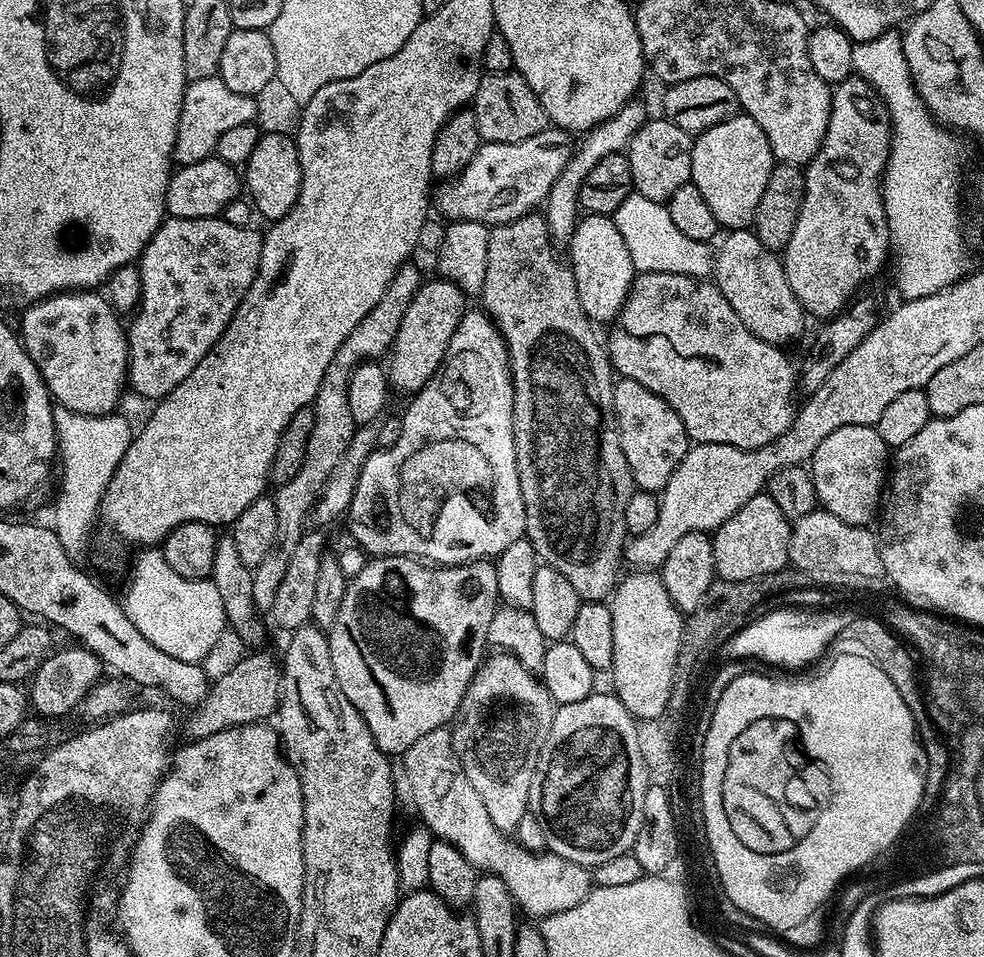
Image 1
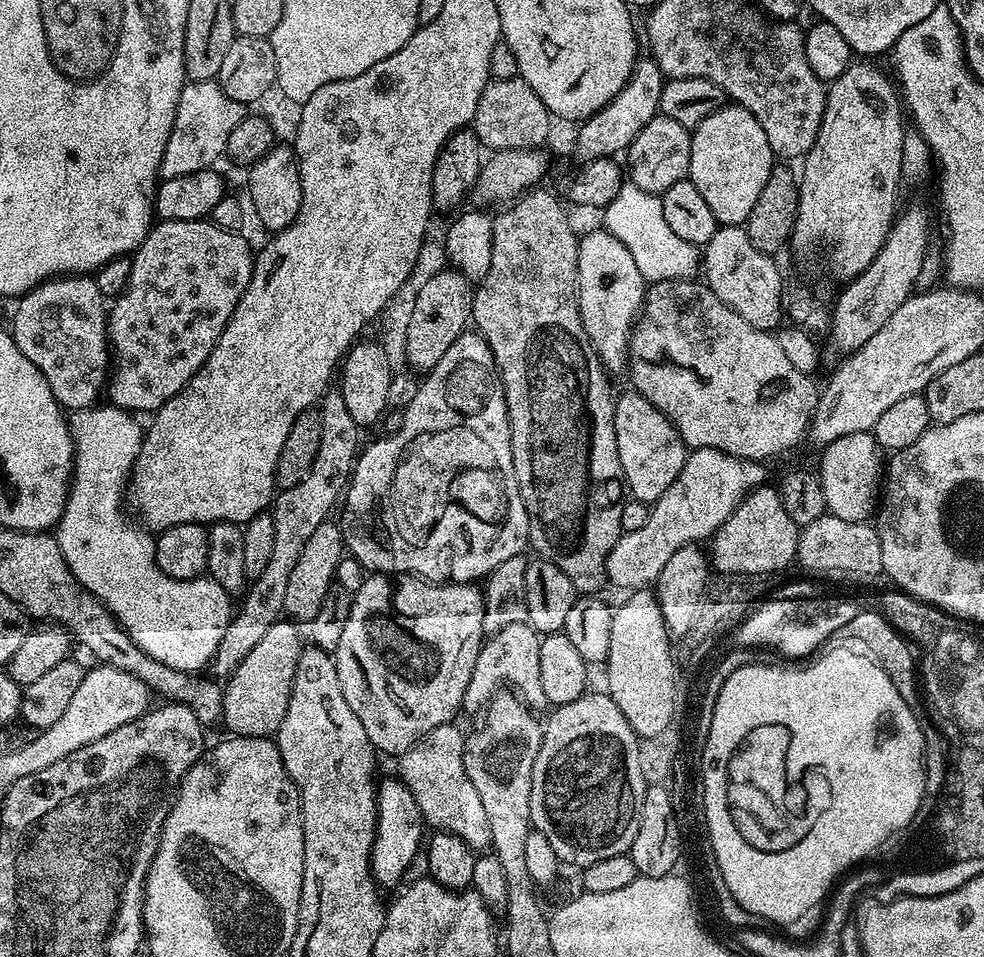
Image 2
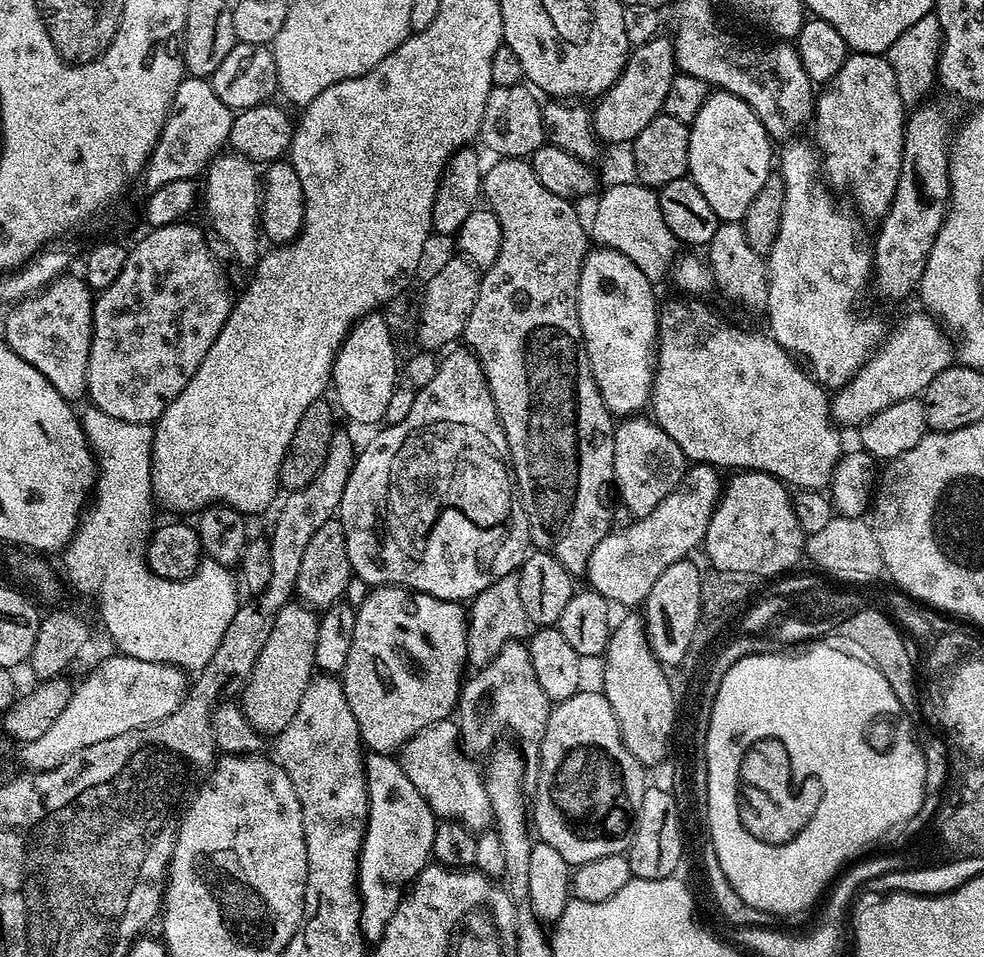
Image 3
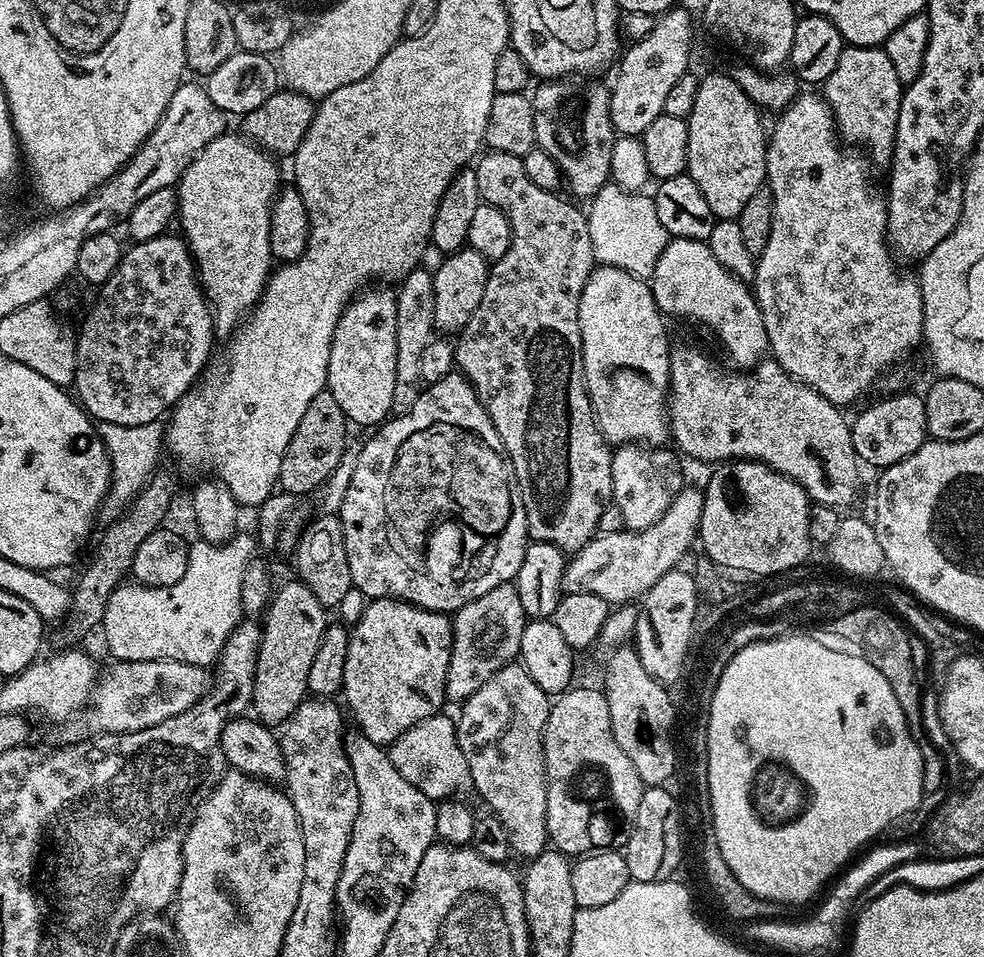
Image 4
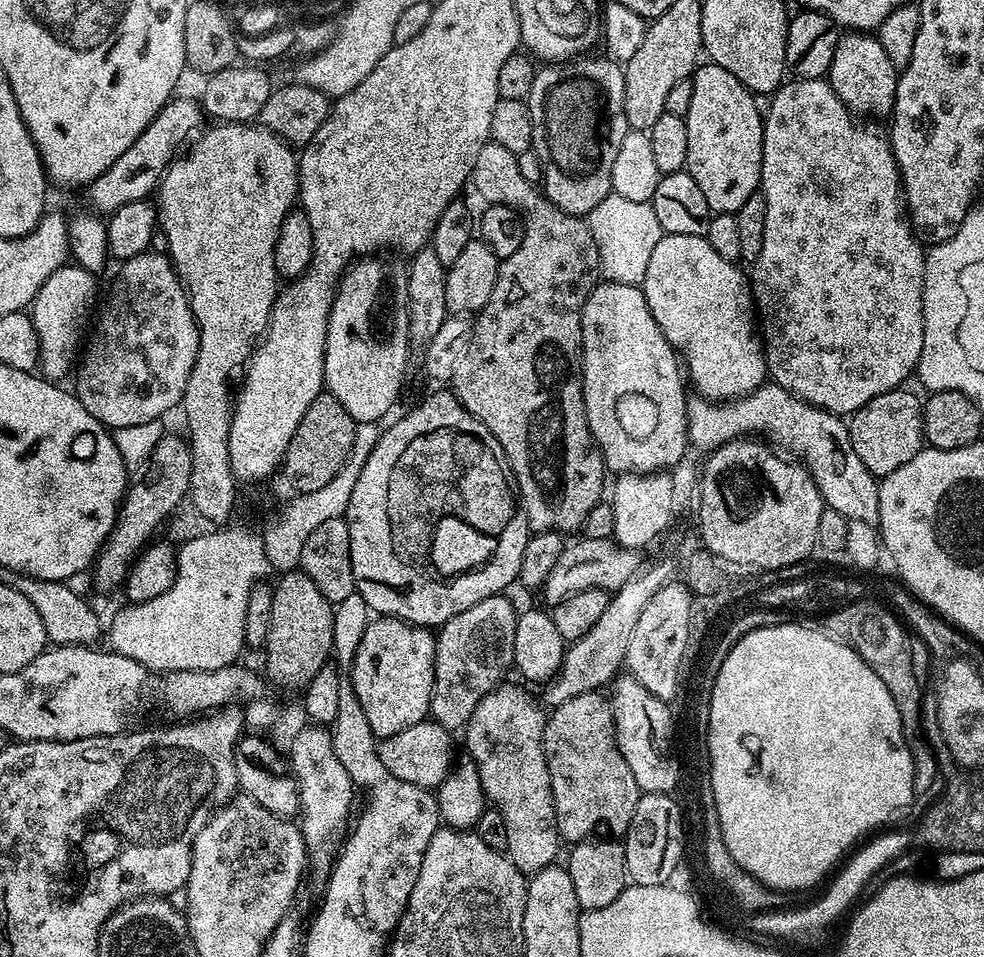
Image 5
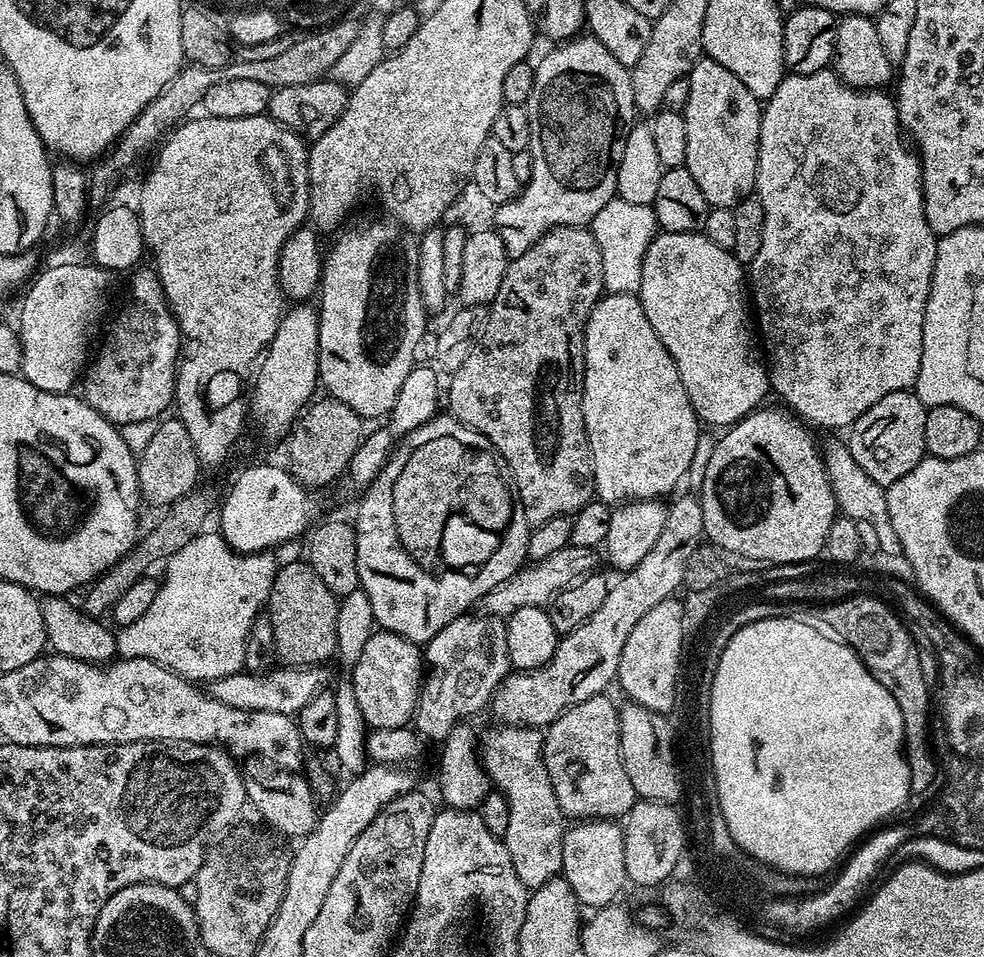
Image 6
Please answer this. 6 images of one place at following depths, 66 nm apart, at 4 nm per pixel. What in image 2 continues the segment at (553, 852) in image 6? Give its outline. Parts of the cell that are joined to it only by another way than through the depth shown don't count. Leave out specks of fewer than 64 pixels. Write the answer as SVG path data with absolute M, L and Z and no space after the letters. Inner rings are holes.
M527 622L511 624L491 633L480 648L478 662L474 662L474 674L470 678L470 686L466 686L463 711L465 713L483 713L493 696L497 695L505 686L519 696L529 708L547 709L549 702L546 694L542 694L542 657L538 654L541 639L541 633Z

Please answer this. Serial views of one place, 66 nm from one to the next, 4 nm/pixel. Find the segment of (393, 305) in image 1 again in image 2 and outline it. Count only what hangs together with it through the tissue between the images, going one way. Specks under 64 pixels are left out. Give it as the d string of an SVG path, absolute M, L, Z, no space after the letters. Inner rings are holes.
M329 390L324 393L319 401L320 417L322 418L322 442L318 442L318 458L314 458L314 466L310 466L310 474L298 482L298 486L285 488L275 497L270 508L270 515L274 522L274 547L270 554L270 563L266 565L266 570L257 580L251 581L243 593L244 605L235 609L232 621L226 626L226 634L222 642L218 642L216 656L210 665L211 671L216 671L215 675L220 678L227 678L232 675L237 666L244 661L246 654L266 638L266 630L274 626L276 621L284 616L284 602L286 600L286 586L290 579L290 574L294 566L298 563L298 558L302 554L302 549L306 547L306 542L318 526L322 526L329 519L332 507L341 503L342 497L347 489L349 480L352 479L352 470L356 466L356 458L360 444L361 429L350 418L350 410L346 410L346 402L342 402L342 394L338 390Z

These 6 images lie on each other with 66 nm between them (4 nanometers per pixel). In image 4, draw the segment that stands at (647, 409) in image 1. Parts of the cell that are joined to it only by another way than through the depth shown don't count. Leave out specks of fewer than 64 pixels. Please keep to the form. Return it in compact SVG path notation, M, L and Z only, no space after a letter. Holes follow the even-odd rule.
M639 442L619 445L613 451L611 503L616 504L618 510L622 510L625 529L641 532L650 526L654 526L654 522L658 522L658 518L662 518L662 514L666 514L670 502L674 502L674 498L686 486L684 472L680 469L679 459L681 460L681 457L671 447L645 446Z

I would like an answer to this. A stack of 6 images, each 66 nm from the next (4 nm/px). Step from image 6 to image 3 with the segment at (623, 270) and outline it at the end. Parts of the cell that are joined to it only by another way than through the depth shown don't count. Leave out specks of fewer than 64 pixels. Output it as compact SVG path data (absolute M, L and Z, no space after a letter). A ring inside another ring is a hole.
M616 184L608 188L600 196L596 204L596 213L590 220L590 236L597 245L606 248L617 248L646 278L653 282L669 275L670 269L677 259L678 242L674 234L666 226L662 218L659 195L647 184Z

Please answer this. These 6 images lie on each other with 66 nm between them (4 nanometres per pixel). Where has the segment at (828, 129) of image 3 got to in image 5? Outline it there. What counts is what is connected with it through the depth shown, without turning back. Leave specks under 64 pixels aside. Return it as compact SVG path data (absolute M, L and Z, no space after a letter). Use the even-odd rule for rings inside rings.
M859 30L841 35L826 79L834 94L838 94L840 101L847 104L853 114L868 116L864 118L891 117L896 101L898 70L890 58L886 58L886 50L882 50L882 42L875 35Z

